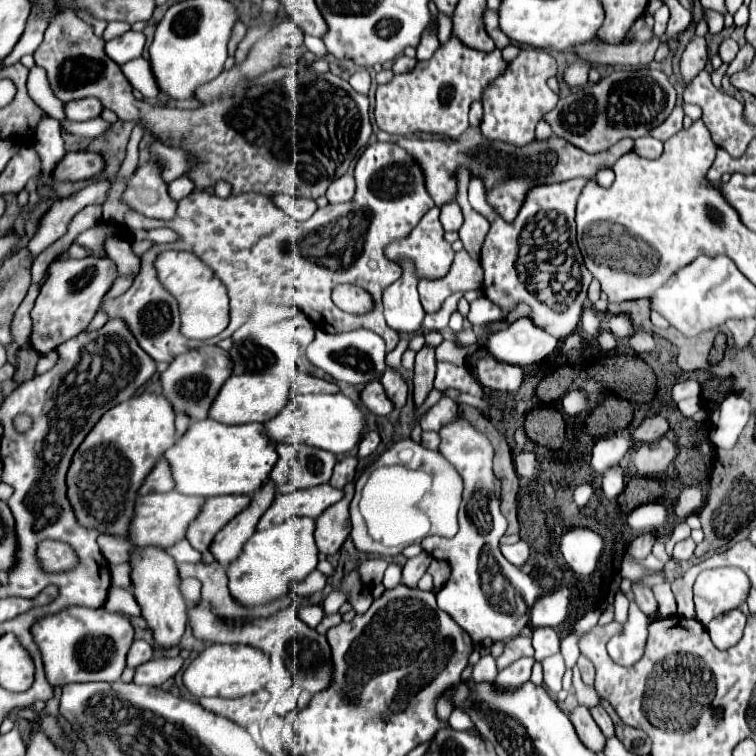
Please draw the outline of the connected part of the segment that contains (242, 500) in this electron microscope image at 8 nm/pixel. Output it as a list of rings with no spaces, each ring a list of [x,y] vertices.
[[[218,496],[218,498],[206,498],[206,506],[202,514],[194,520],[194,526],[190,526],[186,540],[198,550],[206,552],[214,540],[214,536],[242,510],[250,506],[250,496]]]

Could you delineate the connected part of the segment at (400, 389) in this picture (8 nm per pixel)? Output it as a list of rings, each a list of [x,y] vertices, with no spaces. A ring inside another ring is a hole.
[[[386,368],[386,372],[380,378],[380,382],[386,388],[388,398],[392,398],[394,406],[402,408],[406,404],[406,398],[408,398],[408,384],[406,384],[404,376],[394,368]]]

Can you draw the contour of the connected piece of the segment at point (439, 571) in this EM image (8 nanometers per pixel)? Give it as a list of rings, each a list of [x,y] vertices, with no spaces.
[[[432,558],[432,562],[430,562],[430,566],[428,566],[426,572],[432,574],[432,578],[434,578],[434,586],[436,586],[436,588],[442,588],[442,586],[446,584],[446,580],[450,578],[450,566],[448,566],[444,560],[436,560],[436,558]]]

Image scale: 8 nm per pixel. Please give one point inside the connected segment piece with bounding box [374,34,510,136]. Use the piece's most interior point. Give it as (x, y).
(425, 99)

